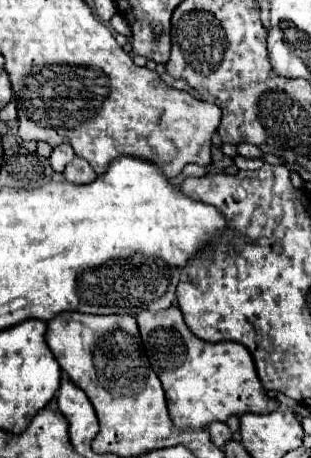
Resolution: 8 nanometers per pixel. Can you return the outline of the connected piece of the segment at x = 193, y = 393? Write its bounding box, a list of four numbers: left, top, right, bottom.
[137,306,279,430]

